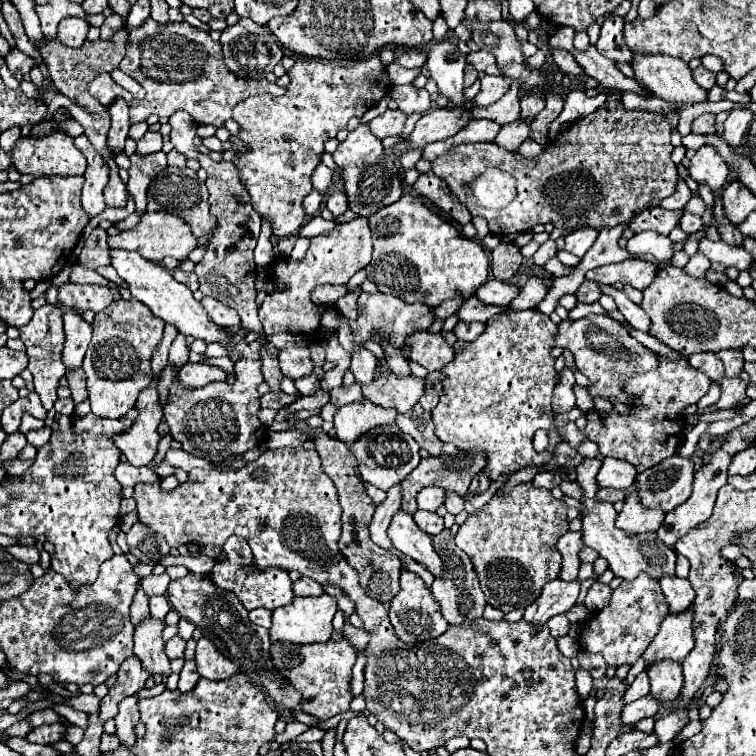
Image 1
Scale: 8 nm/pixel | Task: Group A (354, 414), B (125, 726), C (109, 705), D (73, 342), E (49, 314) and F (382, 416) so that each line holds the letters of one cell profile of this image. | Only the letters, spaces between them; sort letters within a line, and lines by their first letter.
A F
B
C
D
E

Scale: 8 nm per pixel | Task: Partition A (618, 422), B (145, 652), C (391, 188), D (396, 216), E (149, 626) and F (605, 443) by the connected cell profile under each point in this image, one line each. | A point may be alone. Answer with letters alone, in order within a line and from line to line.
A F
B E
C
D

